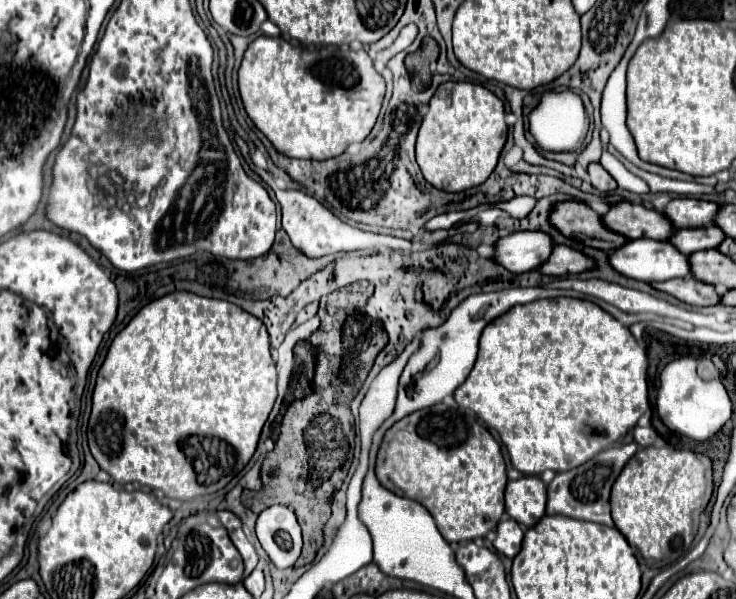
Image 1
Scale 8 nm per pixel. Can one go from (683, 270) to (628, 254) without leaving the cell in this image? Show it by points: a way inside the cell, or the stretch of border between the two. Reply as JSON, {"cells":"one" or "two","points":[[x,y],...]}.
{"cells":"one","points":[[664,269],[650,259],[633,249]]}

